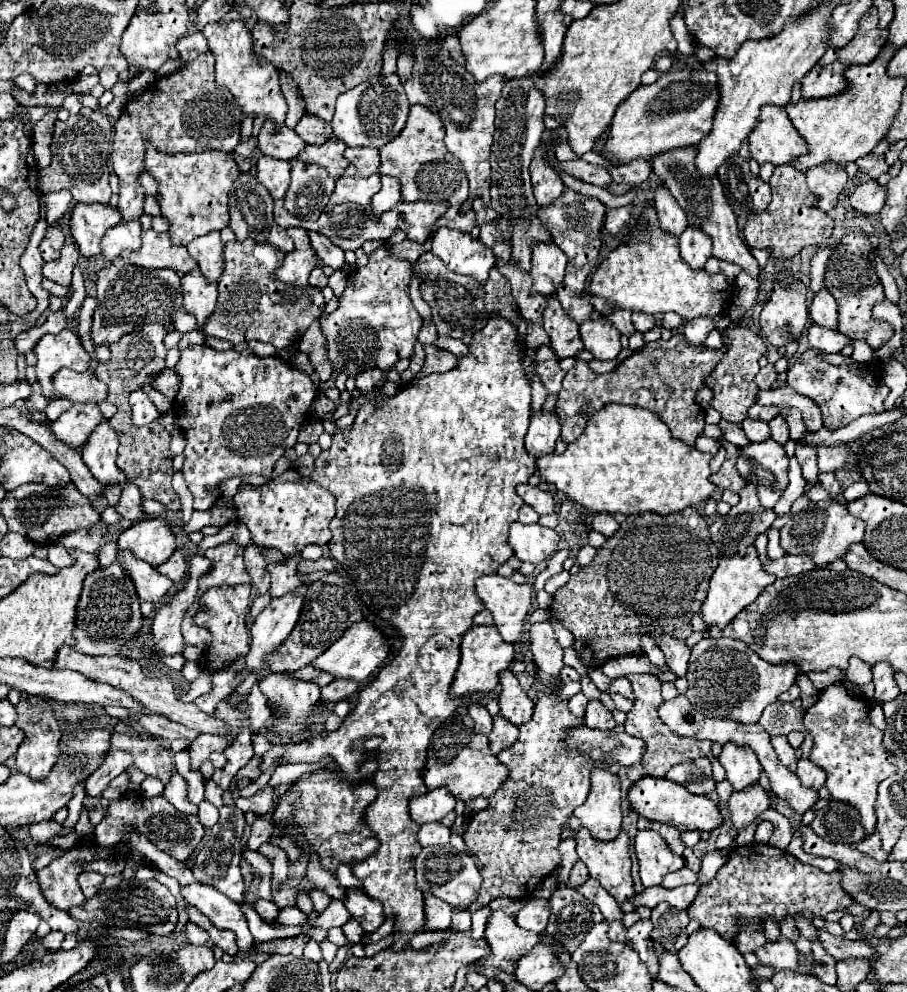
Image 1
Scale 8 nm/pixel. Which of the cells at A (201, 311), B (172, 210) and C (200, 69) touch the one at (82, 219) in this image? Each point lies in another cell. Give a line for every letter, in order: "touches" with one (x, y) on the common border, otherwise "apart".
A: apart
B: apart
C: touches (119, 213)

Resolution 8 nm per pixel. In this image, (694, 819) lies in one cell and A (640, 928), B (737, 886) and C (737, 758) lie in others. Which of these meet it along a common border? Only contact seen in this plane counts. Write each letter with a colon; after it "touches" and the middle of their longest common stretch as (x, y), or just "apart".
A: apart
B: apart
C: apart

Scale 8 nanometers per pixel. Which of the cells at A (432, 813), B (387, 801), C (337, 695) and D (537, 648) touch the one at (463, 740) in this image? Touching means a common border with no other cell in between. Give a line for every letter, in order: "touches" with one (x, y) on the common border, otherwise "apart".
A: touches (446, 789)
B: touches (427, 749)
C: apart
D: touches (507, 777)

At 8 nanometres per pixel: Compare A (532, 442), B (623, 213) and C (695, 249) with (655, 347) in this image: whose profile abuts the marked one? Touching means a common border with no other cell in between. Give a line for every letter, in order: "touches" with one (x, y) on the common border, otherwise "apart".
A: touches (559, 420)
B: apart
C: apart

